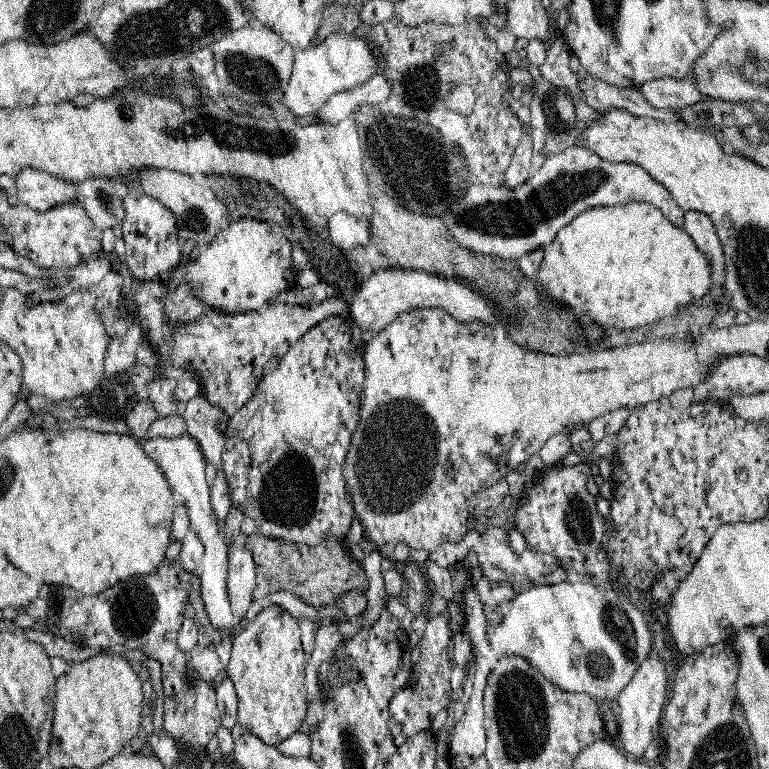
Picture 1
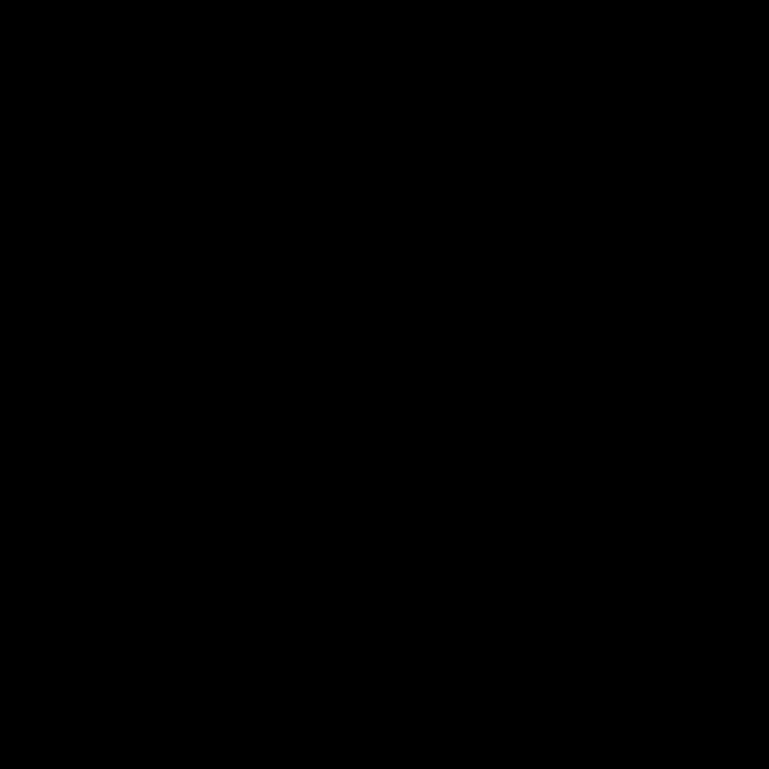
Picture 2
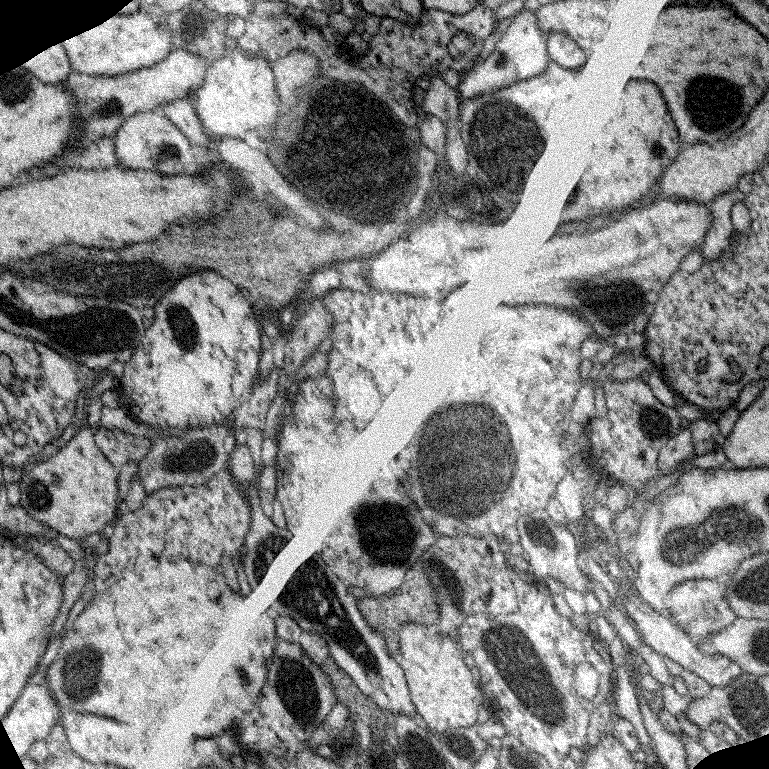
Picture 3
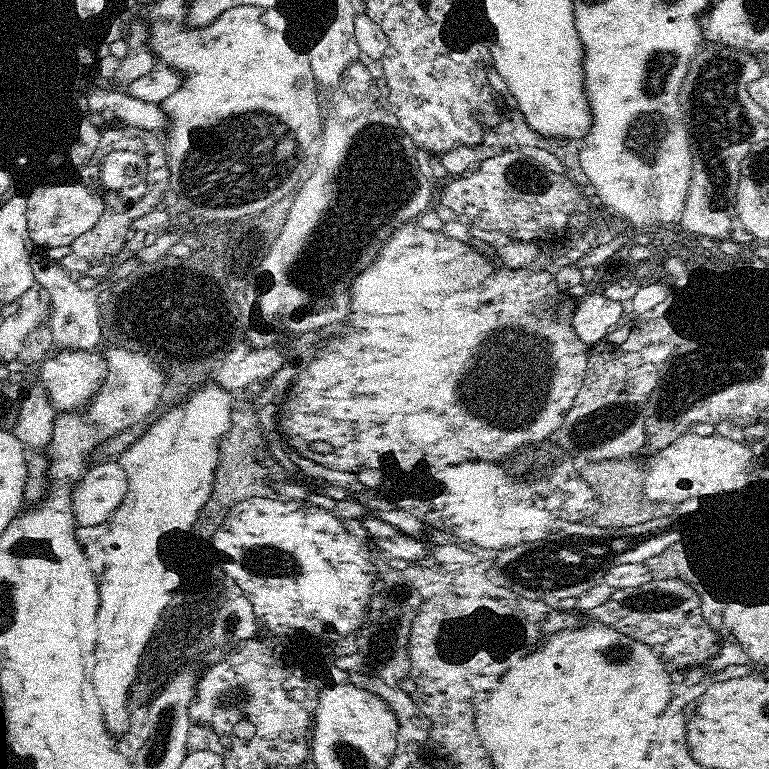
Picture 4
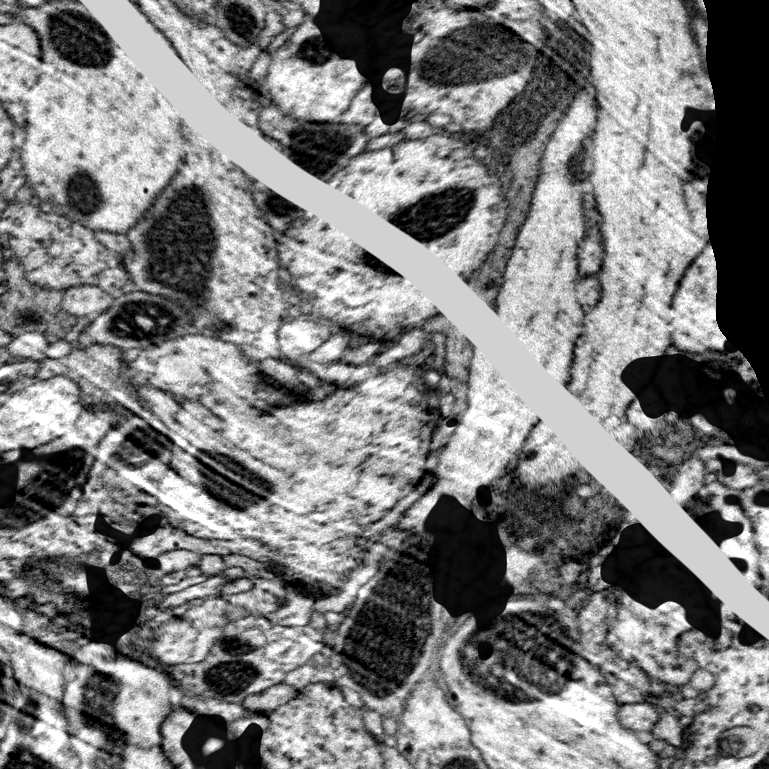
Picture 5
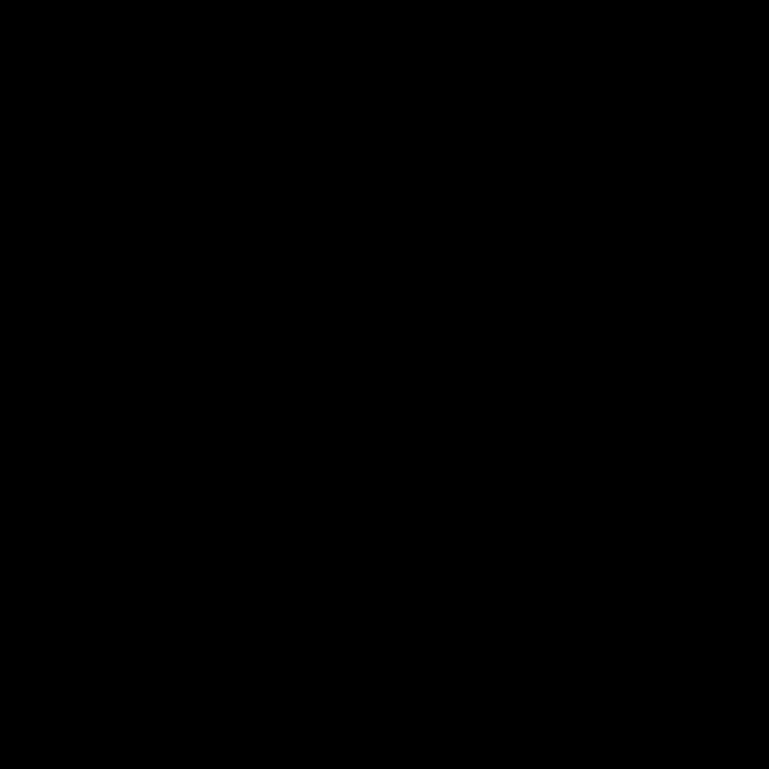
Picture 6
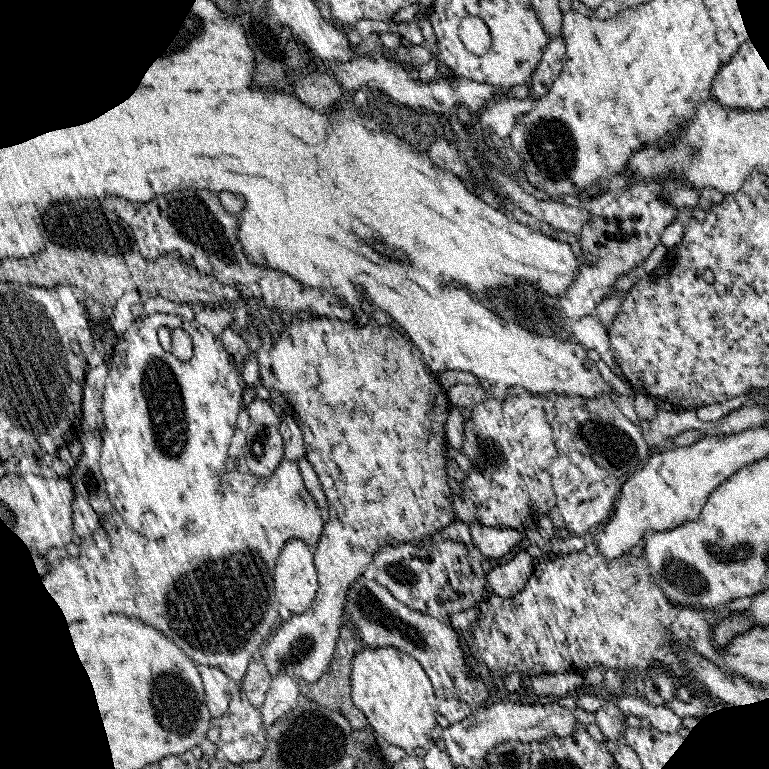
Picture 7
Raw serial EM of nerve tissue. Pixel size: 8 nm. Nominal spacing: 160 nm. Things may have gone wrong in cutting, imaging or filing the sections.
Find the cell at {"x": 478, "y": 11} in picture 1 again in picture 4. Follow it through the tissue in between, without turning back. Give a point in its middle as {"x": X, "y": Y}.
{"x": 8, "y": 260}

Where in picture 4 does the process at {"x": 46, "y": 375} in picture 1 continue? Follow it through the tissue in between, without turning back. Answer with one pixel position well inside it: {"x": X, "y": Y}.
{"x": 355, "y": 725}

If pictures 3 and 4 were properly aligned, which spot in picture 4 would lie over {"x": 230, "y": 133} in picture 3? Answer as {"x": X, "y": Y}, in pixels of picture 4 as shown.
{"x": 110, "y": 431}

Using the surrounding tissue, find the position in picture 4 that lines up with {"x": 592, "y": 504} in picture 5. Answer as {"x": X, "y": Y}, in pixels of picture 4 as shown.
{"x": 121, "y": 295}

